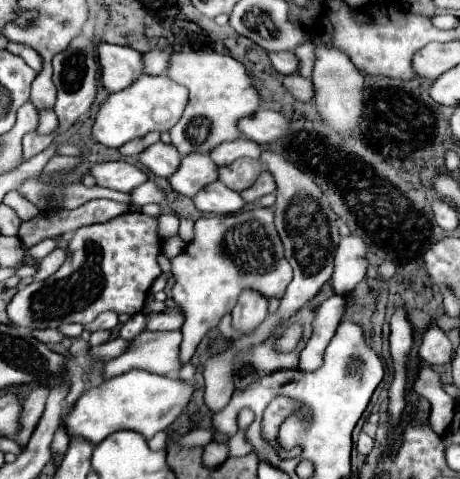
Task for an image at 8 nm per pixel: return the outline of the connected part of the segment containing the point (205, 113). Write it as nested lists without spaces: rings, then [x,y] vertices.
[[[172,53],[168,59],[168,77],[190,91],[188,105],[180,121],[170,129],[172,145],[180,155],[188,153],[208,153],[212,147],[234,141],[240,137],[236,121],[254,113],[260,107],[260,97],[252,79],[246,73],[246,67],[236,59],[220,53]]]

